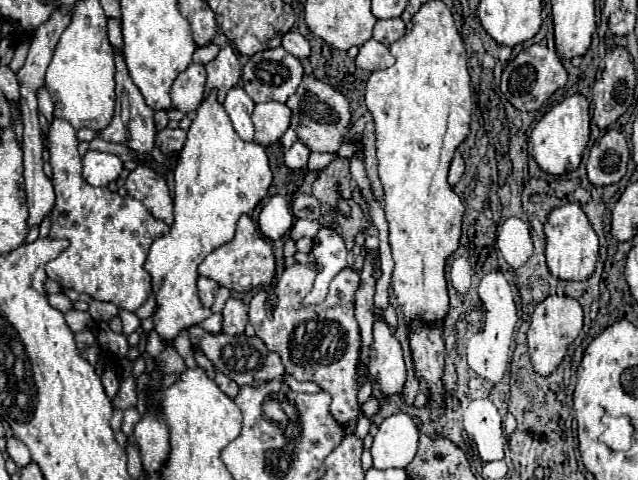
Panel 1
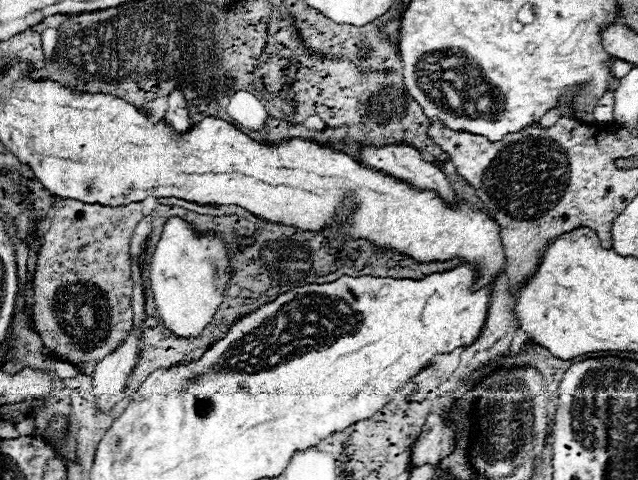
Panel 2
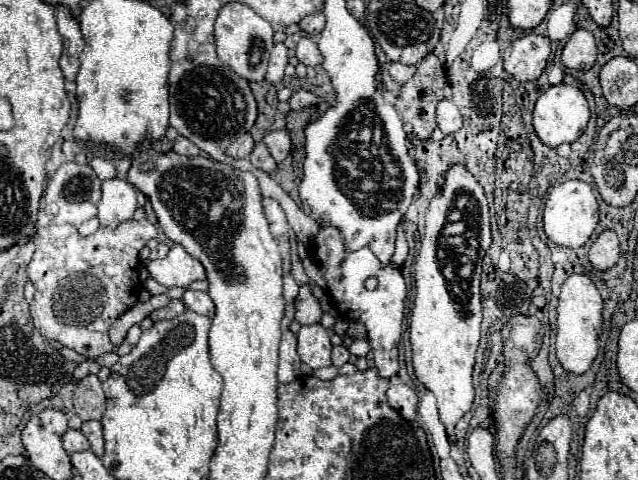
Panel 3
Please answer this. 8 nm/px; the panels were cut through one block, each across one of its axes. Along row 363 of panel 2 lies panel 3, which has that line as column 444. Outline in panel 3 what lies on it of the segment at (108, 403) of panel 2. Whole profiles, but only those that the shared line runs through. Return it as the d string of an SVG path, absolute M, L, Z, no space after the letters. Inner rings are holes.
M442 100L436 108L436 118L438 118L438 128L444 134L454 134L462 128L462 116L458 108L450 100Z

